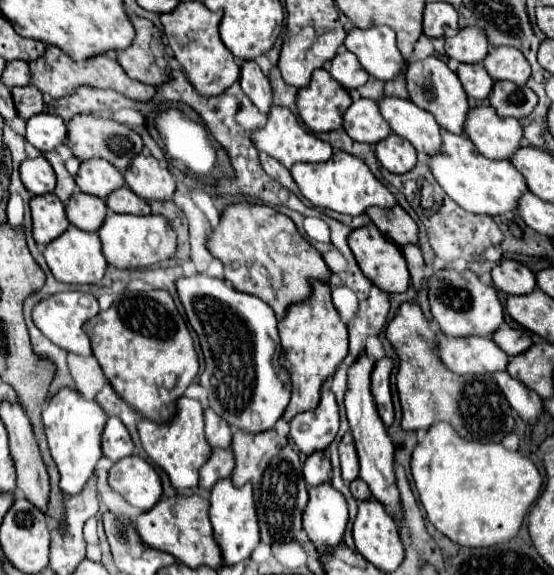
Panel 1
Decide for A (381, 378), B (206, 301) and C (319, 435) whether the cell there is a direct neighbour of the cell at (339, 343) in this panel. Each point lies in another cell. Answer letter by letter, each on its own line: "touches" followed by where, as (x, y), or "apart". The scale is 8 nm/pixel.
A: apart
B: touches (288, 373)
C: touches (309, 409)

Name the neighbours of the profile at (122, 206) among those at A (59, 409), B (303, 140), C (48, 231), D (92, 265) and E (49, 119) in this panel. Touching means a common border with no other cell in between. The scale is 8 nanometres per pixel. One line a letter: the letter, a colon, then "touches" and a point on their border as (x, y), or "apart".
A: apart
B: apart
C: apart
D: apart
E: apart

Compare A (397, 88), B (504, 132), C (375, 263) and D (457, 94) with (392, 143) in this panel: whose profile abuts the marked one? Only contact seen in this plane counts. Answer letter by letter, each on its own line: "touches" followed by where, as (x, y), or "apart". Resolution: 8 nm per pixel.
A: apart
B: apart
C: apart
D: apart

